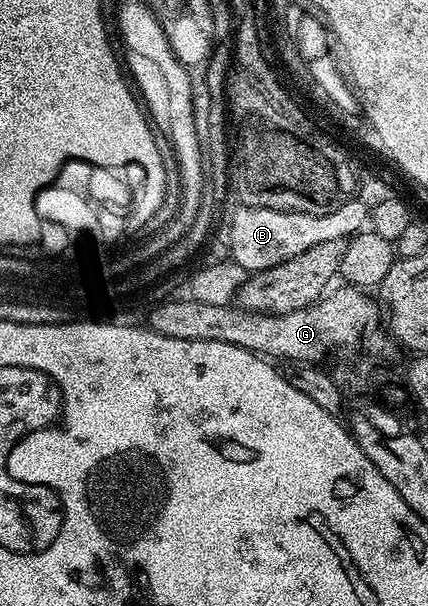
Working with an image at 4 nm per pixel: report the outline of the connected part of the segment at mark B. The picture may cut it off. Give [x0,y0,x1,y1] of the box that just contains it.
[228,199,370,275]

